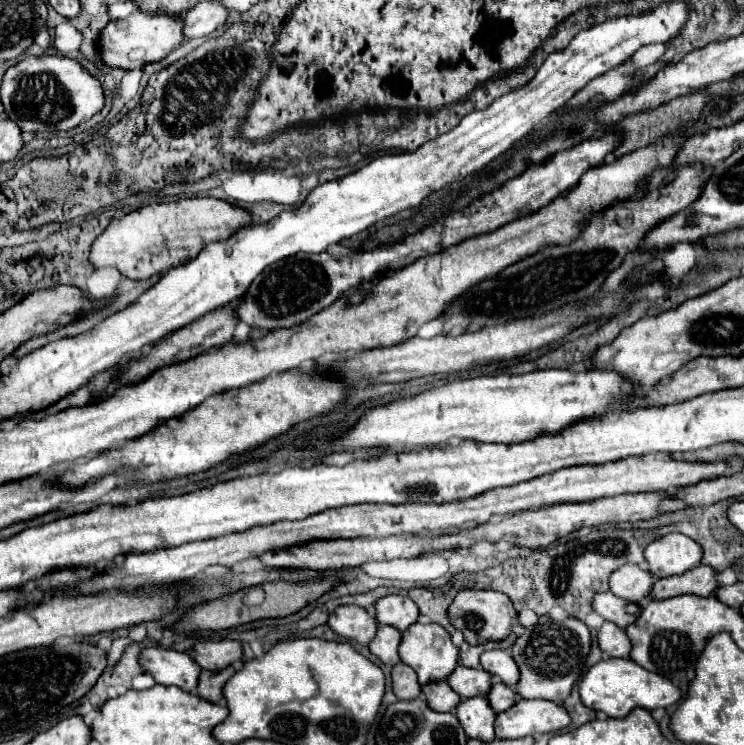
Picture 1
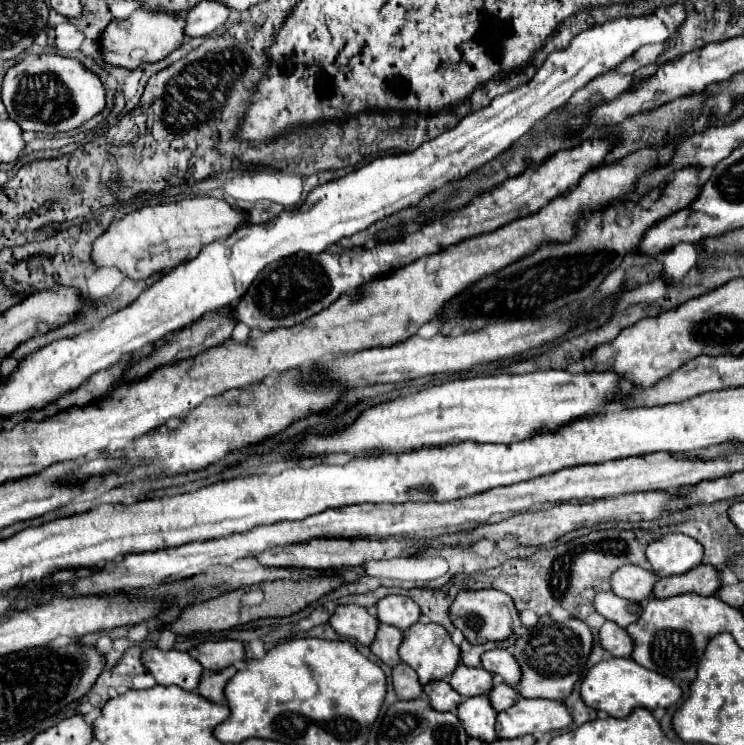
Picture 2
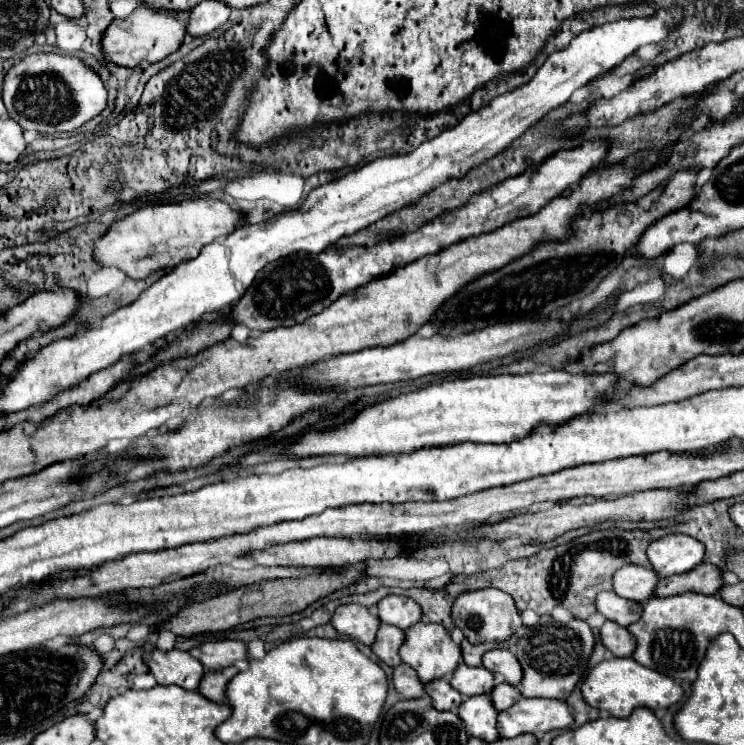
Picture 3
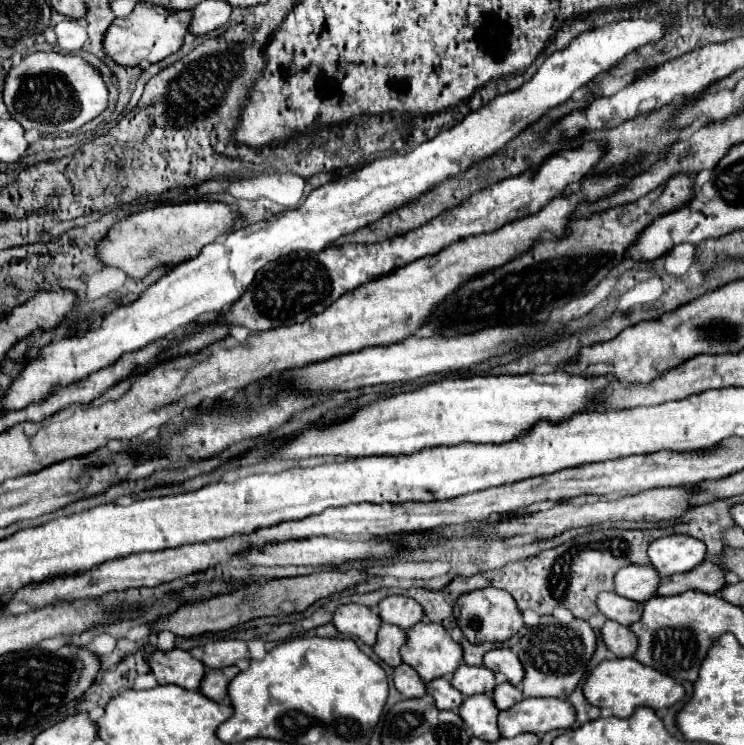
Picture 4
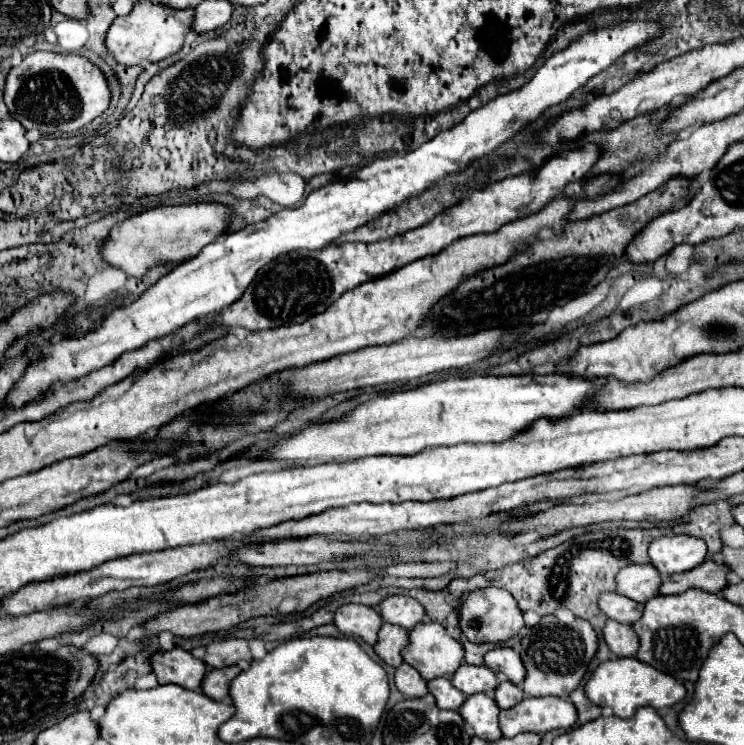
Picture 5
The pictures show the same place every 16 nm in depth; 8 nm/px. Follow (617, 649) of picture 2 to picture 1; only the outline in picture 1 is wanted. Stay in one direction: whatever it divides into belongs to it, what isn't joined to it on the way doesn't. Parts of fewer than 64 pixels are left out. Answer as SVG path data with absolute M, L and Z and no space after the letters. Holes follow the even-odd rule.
M604 622L600 626L600 630L598 630L598 646L610 658L626 658L628 648L632 648L628 644L628 636L624 636L624 630L616 628L612 622Z

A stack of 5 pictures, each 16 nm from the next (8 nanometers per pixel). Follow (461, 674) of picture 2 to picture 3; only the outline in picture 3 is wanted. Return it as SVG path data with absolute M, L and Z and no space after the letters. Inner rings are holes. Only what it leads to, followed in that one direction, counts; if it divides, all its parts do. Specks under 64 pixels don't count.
M460 664L452 678L450 684L454 690L458 690L462 696L470 698L476 694L490 694L494 688L494 676L486 668L472 668L466 664Z

